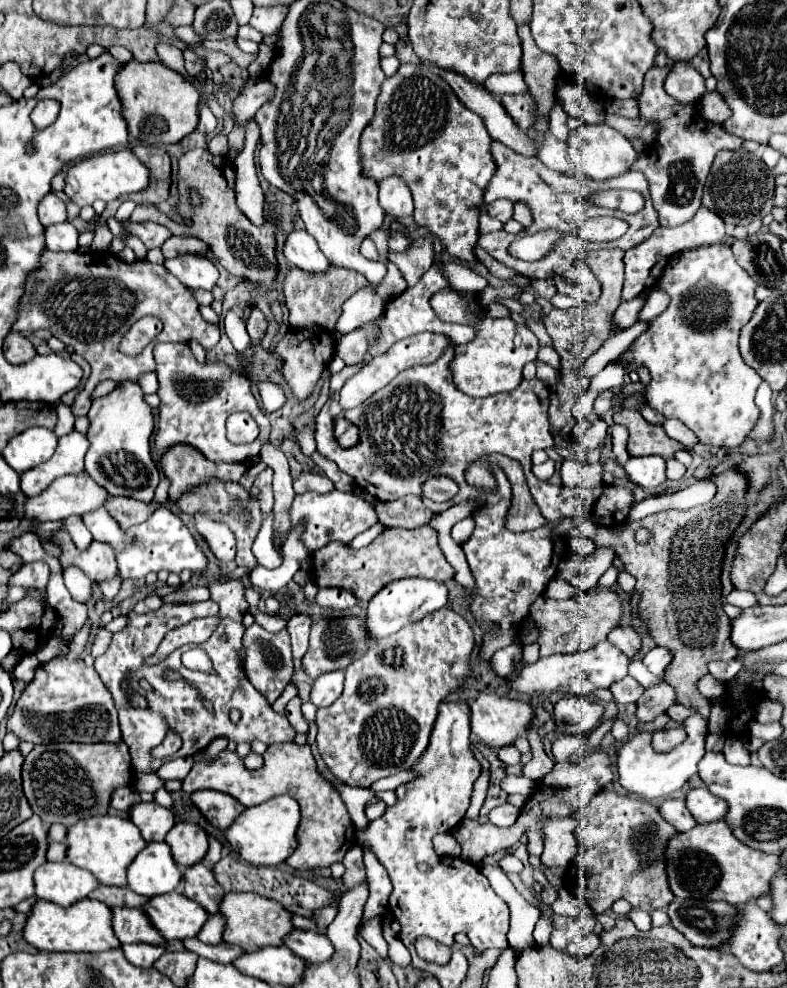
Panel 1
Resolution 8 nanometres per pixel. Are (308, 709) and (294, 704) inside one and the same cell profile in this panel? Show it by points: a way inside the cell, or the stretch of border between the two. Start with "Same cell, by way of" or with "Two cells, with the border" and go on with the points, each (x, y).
Two cells, with the border (303, 704), (301, 706), (301, 710), (309, 725), (309, 730), (307, 734)

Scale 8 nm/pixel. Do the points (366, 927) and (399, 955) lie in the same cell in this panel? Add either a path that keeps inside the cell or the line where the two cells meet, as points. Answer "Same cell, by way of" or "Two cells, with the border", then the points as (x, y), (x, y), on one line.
Two cells, with the border (384, 916), (385, 918), (383, 919), (382, 935), (384, 936), (386, 943), (388, 943), (388, 958)

